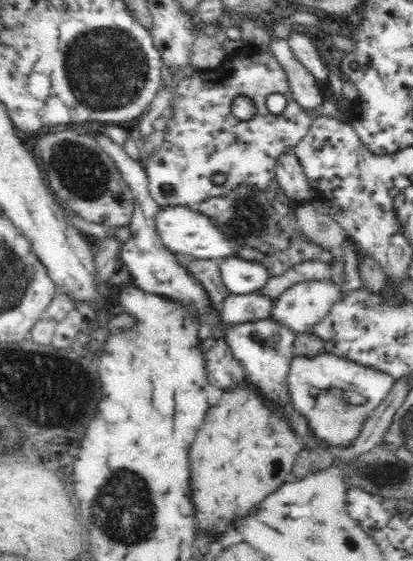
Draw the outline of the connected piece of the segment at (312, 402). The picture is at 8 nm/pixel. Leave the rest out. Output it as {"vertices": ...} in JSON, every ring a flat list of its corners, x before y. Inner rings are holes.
{"vertices":[[325,352,314,357,294,356,291,360,287,387,294,410,306,419,315,439,333,445,336,451,354,443,362,425,386,399,395,381,383,371]]}

